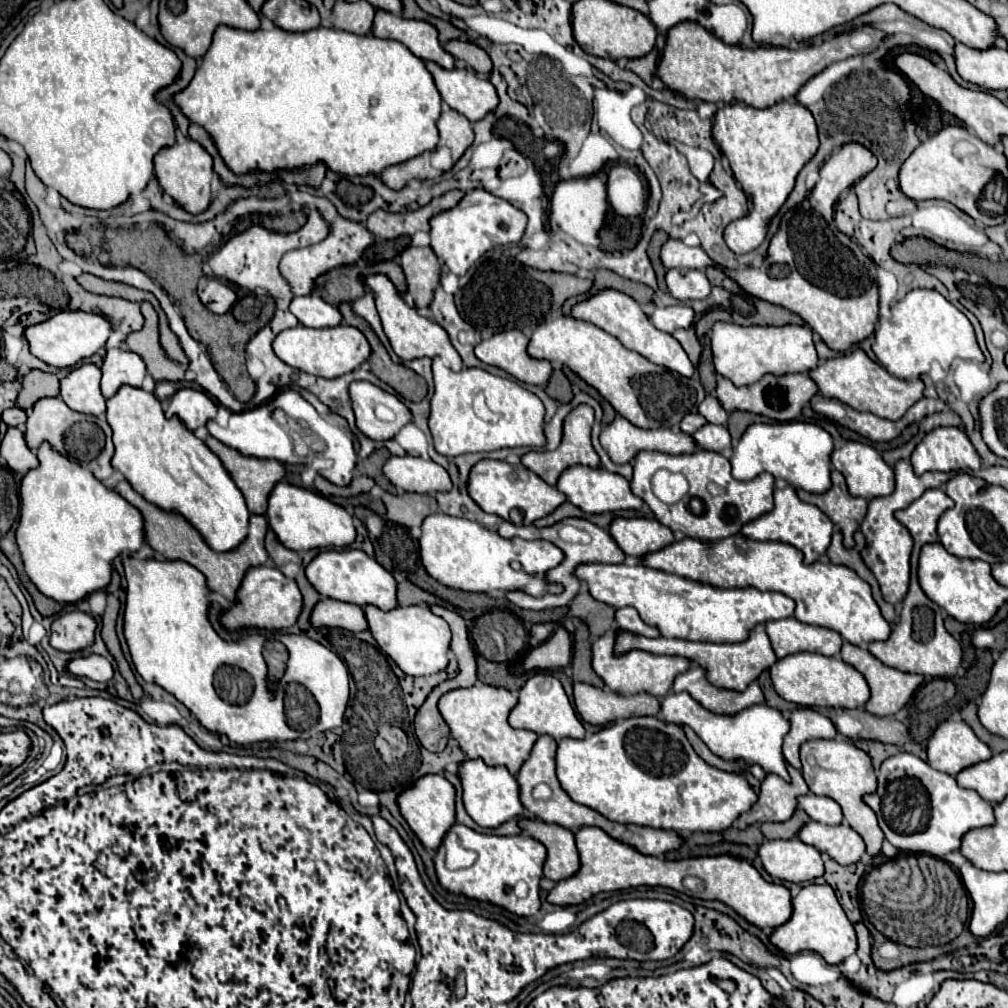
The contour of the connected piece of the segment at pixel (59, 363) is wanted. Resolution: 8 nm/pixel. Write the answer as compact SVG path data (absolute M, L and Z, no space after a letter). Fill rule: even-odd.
M63 310L37 326L29 326L25 330L25 336L29 340L31 354L35 354L39 360L43 360L55 368L71 368L79 360L97 354L105 346L111 332L113 332L111 322L99 314L89 314L89 312L81 312L81 310L75 310L75 312Z

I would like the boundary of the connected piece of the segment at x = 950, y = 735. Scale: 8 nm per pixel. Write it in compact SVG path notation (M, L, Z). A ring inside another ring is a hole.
M947 720L929 738L927 756L935 770L957 776L961 770L989 760L993 752L975 736L969 724L963 720Z

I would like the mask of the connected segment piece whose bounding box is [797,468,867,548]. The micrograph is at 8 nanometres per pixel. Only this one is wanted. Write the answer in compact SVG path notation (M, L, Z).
M835 468L831 472L831 480L833 480L831 490L823 492L823 494L811 494L811 492L805 492L805 490L799 488L797 496L803 502L809 502L809 504L815 504L817 508L821 508L835 522L835 526L841 528L843 544L847 548L853 548L855 546L853 534L859 528L859 524L863 522L863 518L865 518L867 500L853 498L849 494L849 490L847 490L843 474L837 472Z

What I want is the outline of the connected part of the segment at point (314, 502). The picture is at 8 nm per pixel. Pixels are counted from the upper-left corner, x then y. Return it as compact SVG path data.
M279 482L275 490L269 496L269 510L267 510L267 520L277 538L291 550L295 552L305 552L311 548L347 548L355 542L355 524L351 514L323 498L321 494L315 494L305 488L291 486L287 482Z

